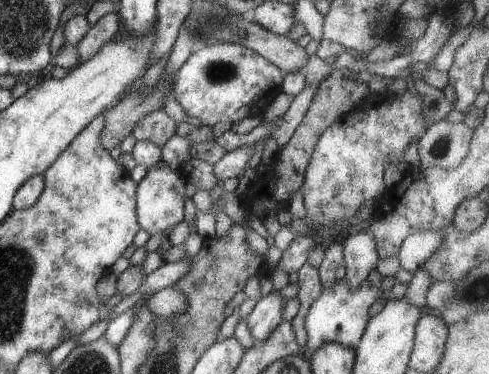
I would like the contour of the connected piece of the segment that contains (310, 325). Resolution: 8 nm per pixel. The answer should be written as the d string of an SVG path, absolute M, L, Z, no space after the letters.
M345 279L335 283L332 287L323 287L318 299L308 309L305 319L306 341L305 351L313 352L320 346L334 342L350 349L355 349L360 343L366 324L371 318L368 308L378 297L387 298L386 289L372 288L366 280L356 291L348 289Z

